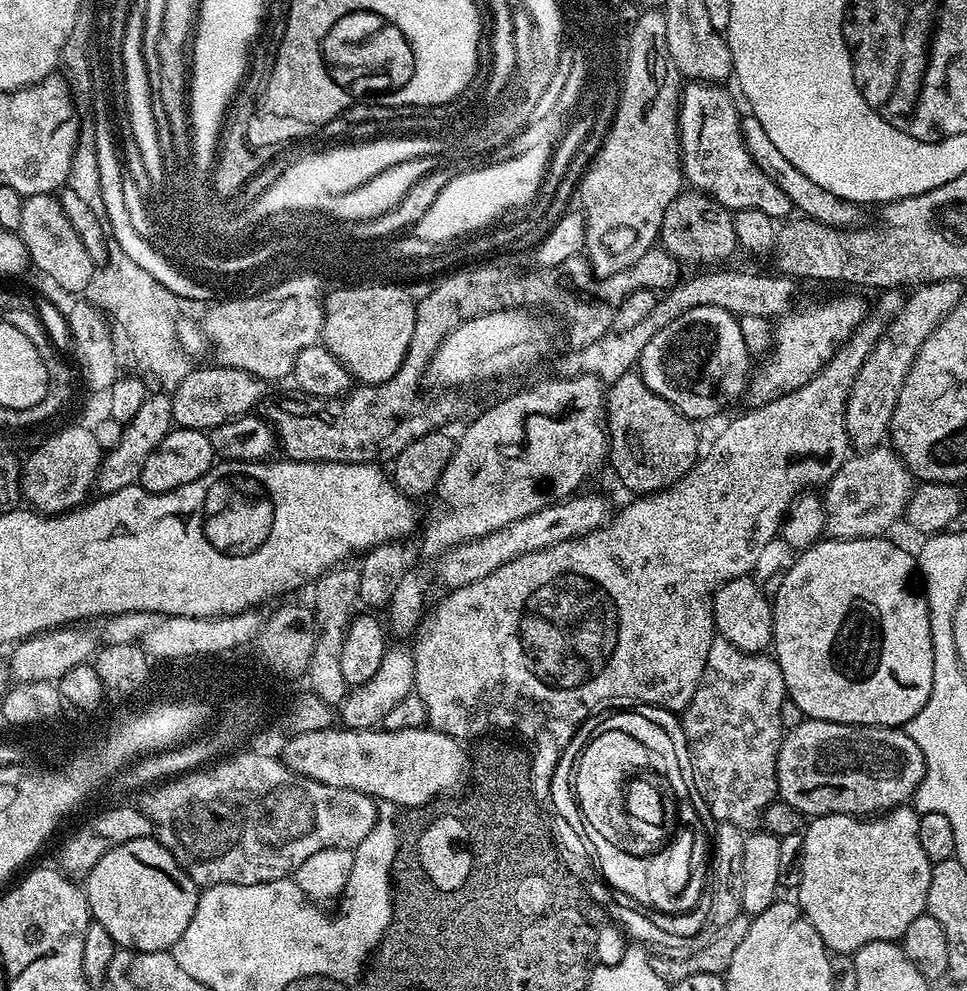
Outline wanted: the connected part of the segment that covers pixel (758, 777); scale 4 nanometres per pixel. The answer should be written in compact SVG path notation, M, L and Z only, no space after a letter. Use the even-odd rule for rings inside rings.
M723 638L713 639L704 673L692 701L682 709L684 740L692 759L690 780L695 795L704 799L716 822L732 823L741 830L752 830L761 823L764 811L777 799L776 763L782 739L780 711L786 705L782 670L768 654L743 652Z

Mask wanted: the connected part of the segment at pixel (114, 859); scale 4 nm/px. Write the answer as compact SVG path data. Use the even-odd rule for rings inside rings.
M127 842L109 849L86 873L86 880L91 919L106 926L106 934L121 949L168 952L194 918L192 896L198 886L159 842L152 848Z

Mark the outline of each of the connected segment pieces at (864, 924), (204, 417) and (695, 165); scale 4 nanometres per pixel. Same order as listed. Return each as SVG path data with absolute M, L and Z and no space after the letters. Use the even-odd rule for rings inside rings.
M897 806L871 818L817 816L803 829L804 857L795 899L829 953L854 954L870 942L899 941L906 934L906 926L925 915L933 863L922 851L922 842L918 842L919 821L915 807Z
M211 366L191 369L180 384L175 385L170 396L172 423L177 428L209 431L230 419L249 413L266 394L267 381L258 379L240 368Z
M688 82L680 94L680 117L676 119L680 131L680 166L684 170L685 181L693 189L714 197L722 207L729 210L757 208L762 214L773 218L787 217L793 211L792 200L754 162L740 135L741 117L732 109L732 96L724 86L713 86L708 82Z

